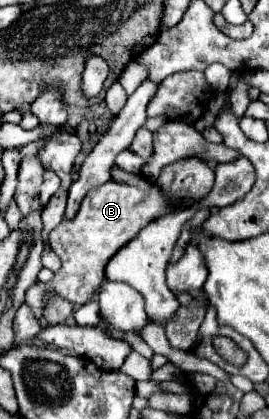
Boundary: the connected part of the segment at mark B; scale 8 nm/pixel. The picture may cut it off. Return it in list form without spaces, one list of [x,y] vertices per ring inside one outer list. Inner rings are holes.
[[[108,180],[106,184],[90,190],[78,214],[70,222],[60,222],[50,232],[50,244],[56,256],[62,260],[62,268],[54,274],[52,282],[46,284],[34,284],[26,292],[26,304],[32,308],[32,312],[40,318],[44,304],[46,304],[46,292],[56,294],[68,302],[74,304],[86,304],[92,300],[98,286],[104,282],[104,266],[106,262],[126,244],[130,242],[146,222],[170,214],[168,210],[162,210],[162,192],[158,186],[152,186],[150,190],[140,190],[134,186],[118,184],[114,180]]]

